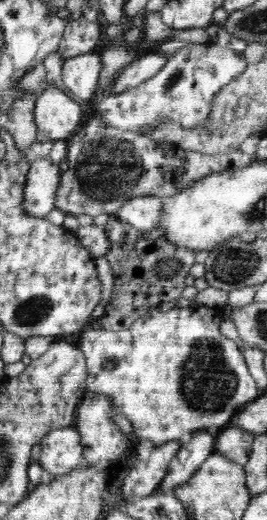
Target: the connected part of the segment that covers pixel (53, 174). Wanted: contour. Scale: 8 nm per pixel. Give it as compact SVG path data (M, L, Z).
M49 156L31 159L24 186L25 211L35 217L46 218L56 209L56 193L61 177L59 164L53 163Z

